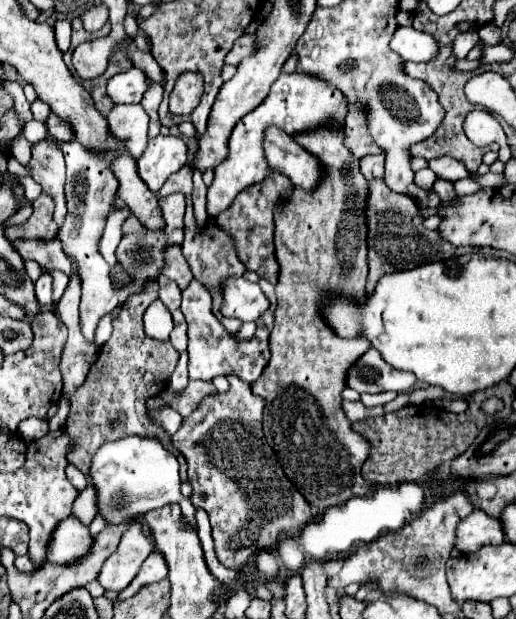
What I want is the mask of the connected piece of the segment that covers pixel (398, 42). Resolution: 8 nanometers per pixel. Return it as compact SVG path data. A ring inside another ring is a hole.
M412 26L398 28L390 42L390 48L396 54L400 54L404 60L416 62L416 64L424 64L438 56L436 38L432 38L428 32L416 30Z

